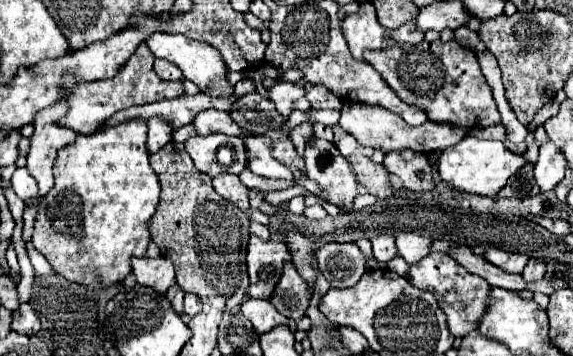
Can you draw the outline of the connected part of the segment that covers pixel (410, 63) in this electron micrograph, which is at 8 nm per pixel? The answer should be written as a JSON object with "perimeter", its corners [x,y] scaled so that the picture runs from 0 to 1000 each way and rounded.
{"perimeter":[[[764,110],[754,121],[705,121],[663,143],[635,143],[635,166],[667,211],[702,284],[736,301],[757,346],[782,346],[813,362],[873,346],[873,317],[838,199],[831,149],[792,110],[782,121]]]}

